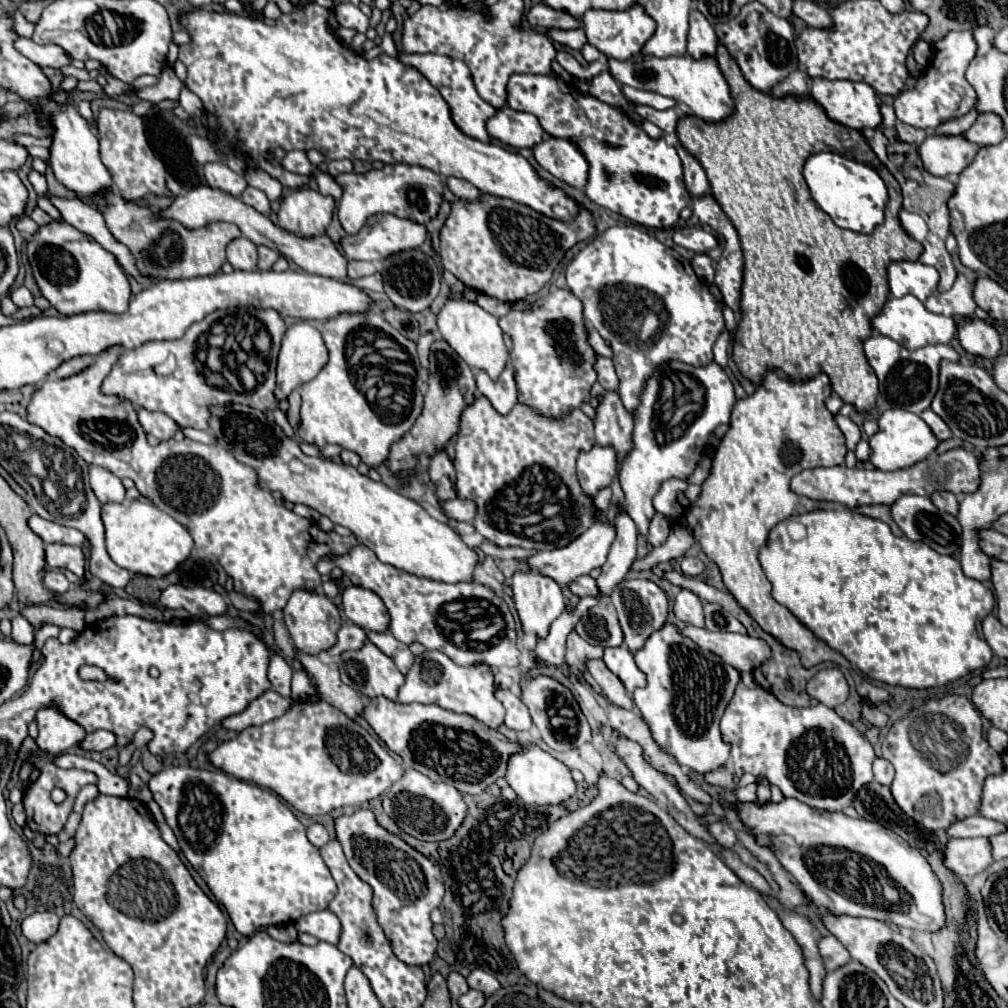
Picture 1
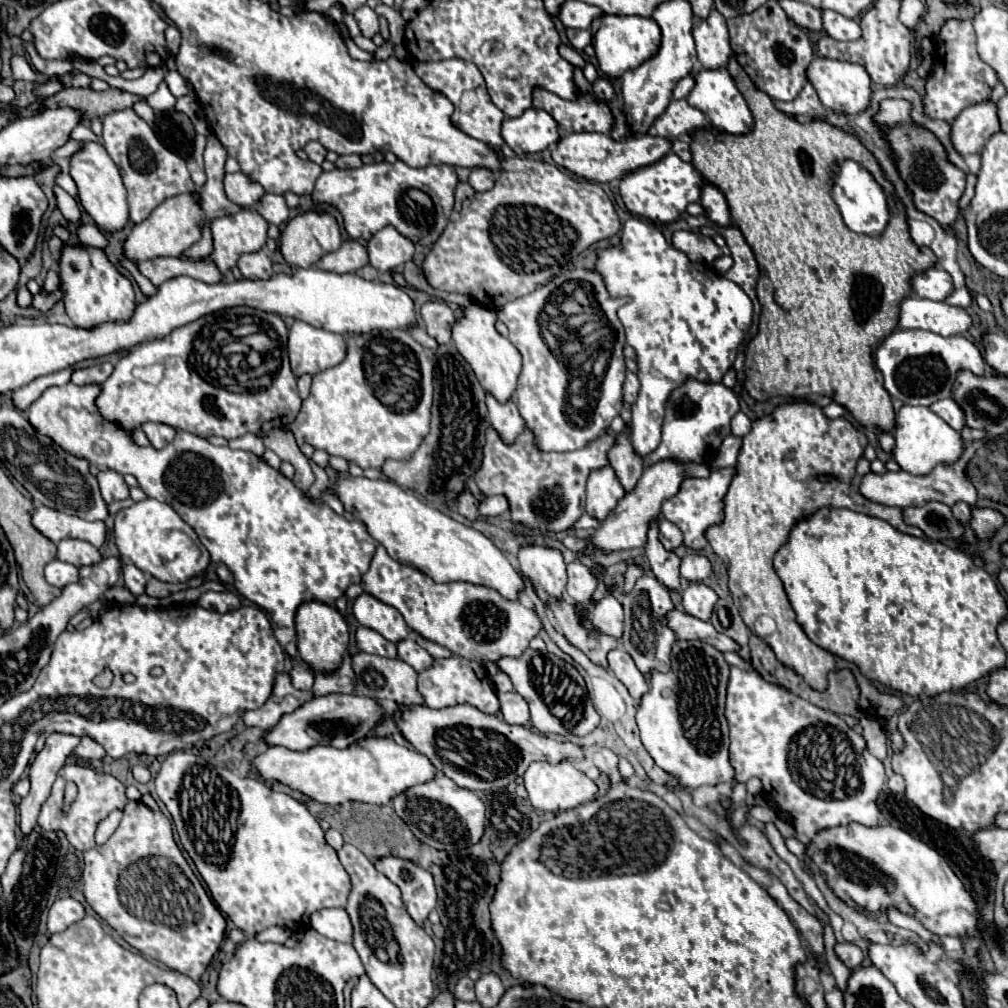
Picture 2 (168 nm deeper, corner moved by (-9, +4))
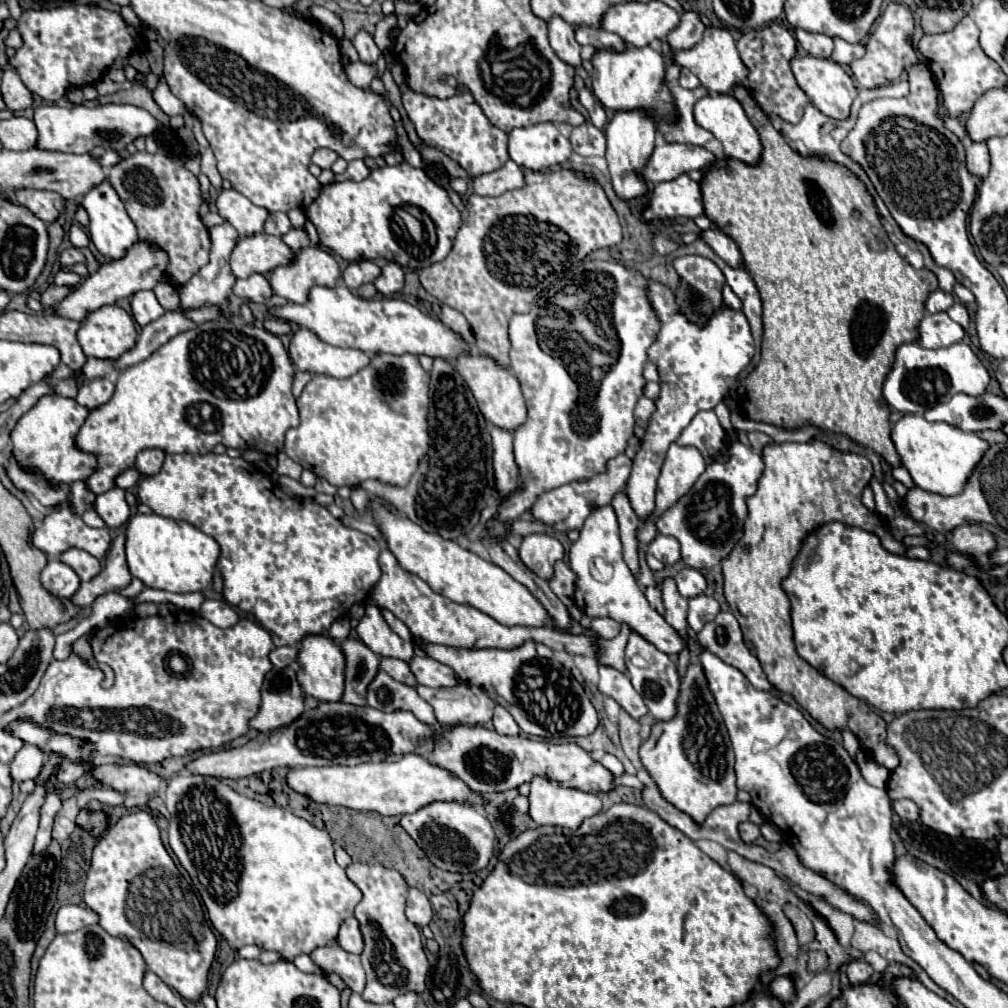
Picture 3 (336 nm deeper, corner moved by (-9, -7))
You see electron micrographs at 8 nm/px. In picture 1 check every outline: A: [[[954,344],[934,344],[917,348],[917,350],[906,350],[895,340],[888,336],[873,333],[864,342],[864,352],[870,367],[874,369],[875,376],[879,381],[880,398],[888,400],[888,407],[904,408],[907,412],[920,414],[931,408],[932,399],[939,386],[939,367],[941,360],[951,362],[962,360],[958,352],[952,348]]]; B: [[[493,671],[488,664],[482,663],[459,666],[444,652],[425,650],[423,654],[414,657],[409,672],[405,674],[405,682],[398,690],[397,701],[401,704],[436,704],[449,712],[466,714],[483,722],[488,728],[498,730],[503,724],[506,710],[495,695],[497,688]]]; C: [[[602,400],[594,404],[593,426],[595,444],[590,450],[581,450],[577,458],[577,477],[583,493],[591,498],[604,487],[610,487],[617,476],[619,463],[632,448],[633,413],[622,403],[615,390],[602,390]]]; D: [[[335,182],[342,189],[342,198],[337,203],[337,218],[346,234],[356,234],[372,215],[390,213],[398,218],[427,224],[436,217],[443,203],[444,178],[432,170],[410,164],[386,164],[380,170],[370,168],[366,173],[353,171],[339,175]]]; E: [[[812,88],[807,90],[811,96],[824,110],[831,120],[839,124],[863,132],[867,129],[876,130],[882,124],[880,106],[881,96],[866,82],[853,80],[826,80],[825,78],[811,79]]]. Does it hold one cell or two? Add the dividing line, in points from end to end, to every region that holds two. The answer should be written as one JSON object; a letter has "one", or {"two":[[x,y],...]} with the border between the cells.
{"A":"one","B":"one","C":{"two":[[595,443],[609,444],[616,452],[616,459],[619,462]]},"D":"one","E":"one"}

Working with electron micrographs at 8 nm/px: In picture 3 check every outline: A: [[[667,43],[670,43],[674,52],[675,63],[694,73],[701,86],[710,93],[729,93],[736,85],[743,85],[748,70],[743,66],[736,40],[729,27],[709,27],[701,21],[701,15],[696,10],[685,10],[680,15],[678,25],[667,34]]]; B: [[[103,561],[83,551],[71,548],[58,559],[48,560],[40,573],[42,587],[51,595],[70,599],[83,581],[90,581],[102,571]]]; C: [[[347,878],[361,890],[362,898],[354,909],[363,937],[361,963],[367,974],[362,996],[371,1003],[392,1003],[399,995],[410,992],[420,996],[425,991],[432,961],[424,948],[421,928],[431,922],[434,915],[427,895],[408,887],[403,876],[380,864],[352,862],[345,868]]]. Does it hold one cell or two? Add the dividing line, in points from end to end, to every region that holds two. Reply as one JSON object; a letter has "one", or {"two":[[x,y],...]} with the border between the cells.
{"A":{"two":[[705,27],[702,36],[693,46],[674,52]]},"B":{"two":[[57,559],[64,562],[81,582]]},"C":{"two":[[409,888],[405,898],[405,915],[420,929]]}}

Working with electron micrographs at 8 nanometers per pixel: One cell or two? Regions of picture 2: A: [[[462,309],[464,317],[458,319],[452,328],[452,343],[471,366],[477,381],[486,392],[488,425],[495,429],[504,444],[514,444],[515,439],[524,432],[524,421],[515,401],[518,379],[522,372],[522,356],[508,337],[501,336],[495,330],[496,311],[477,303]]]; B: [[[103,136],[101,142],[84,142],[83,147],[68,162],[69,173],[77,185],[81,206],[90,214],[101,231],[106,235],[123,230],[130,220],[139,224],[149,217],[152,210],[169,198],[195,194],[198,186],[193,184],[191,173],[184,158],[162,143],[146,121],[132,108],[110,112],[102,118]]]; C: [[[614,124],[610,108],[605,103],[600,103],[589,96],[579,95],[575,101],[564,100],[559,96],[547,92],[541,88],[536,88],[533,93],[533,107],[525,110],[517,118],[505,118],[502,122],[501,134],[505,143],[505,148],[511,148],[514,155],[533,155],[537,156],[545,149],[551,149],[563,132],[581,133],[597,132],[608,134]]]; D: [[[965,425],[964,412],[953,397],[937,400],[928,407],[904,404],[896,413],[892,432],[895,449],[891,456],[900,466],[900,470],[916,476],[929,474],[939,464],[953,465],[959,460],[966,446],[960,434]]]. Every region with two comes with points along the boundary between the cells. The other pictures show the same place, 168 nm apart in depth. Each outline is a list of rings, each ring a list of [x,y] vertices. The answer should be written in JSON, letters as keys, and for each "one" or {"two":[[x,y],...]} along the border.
{"A":{"two":[[486,395],[492,395],[500,403],[514,400]]},"B":{"two":[[101,141],[102,146],[116,165],[120,174],[126,192],[130,219]]},"C":{"two":[[533,107],[544,109],[561,130]]},"D":{"two":[[928,406],[943,418],[959,431]]}}

